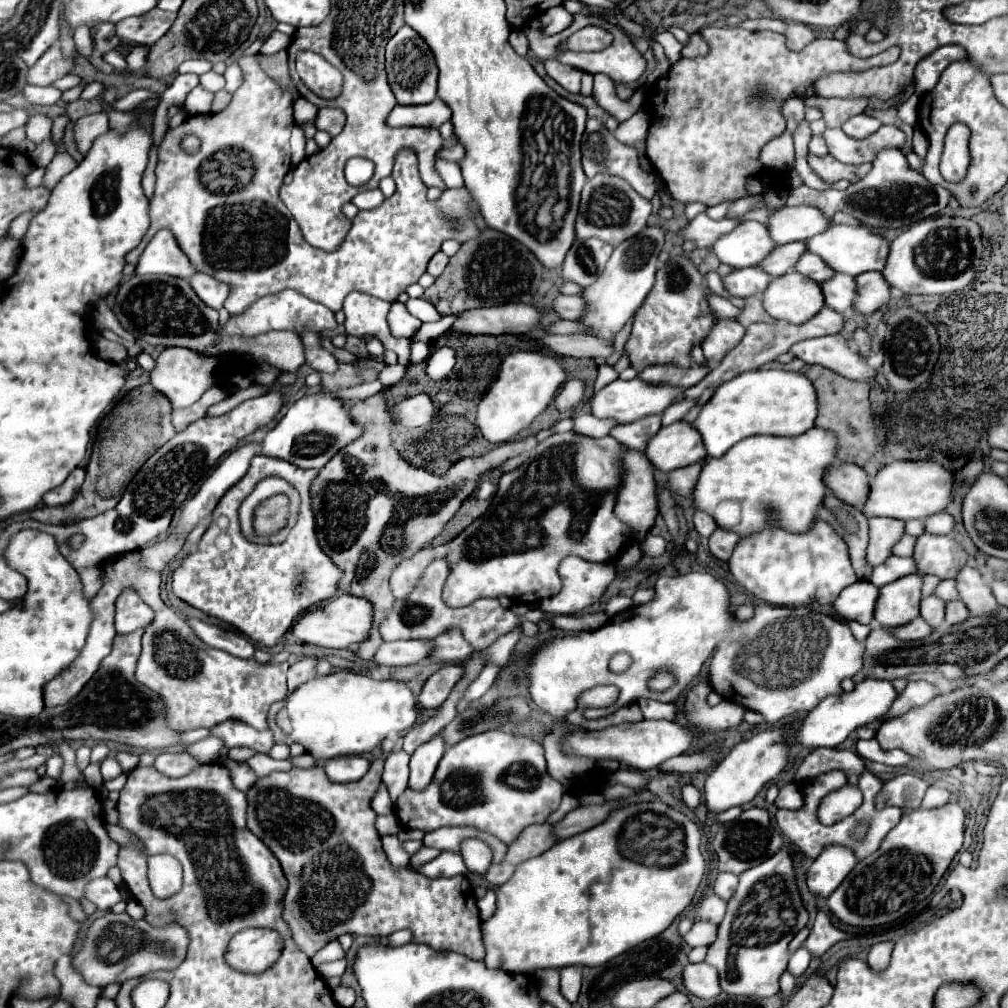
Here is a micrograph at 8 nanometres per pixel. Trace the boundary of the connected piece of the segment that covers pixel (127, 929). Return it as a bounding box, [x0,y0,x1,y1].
[72,913,190,989]

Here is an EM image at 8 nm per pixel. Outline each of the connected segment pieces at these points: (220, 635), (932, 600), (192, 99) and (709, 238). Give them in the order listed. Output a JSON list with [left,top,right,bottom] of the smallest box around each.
[[188,619,256,659],[920,595,944,627],[184,85,214,115],[680,213,738,249]]

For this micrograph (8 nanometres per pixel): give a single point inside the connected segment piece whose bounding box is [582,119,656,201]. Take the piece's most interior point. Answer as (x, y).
(601, 151)

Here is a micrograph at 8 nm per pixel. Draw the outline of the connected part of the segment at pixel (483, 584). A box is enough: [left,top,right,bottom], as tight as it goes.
[442,431,630,607]

